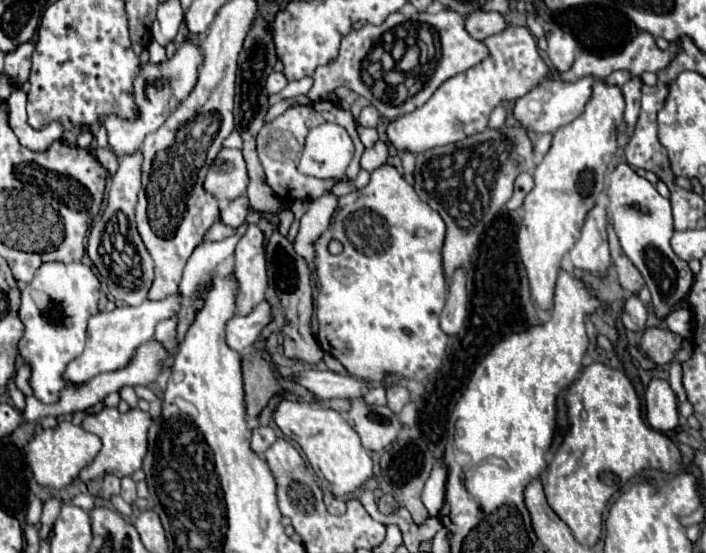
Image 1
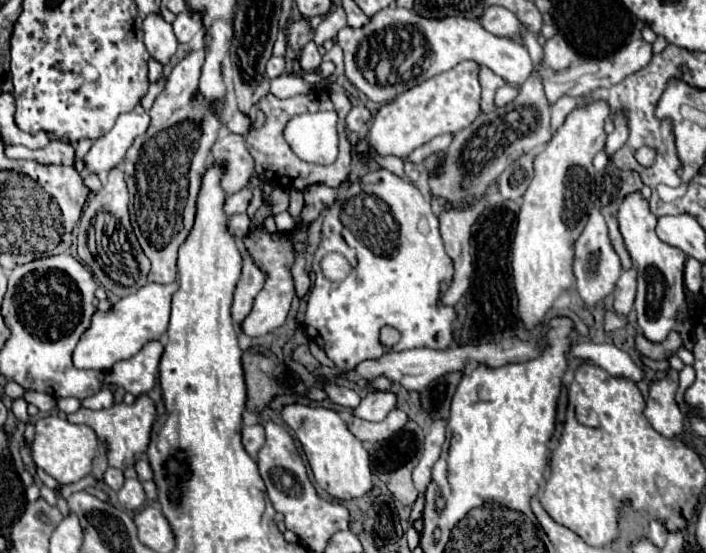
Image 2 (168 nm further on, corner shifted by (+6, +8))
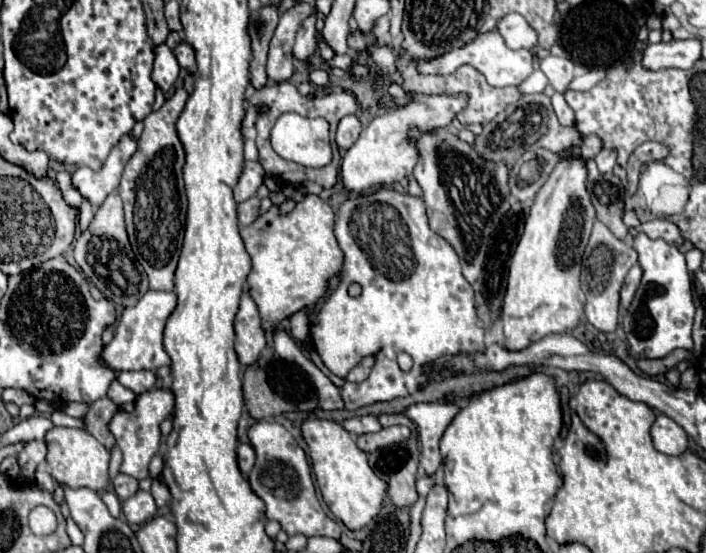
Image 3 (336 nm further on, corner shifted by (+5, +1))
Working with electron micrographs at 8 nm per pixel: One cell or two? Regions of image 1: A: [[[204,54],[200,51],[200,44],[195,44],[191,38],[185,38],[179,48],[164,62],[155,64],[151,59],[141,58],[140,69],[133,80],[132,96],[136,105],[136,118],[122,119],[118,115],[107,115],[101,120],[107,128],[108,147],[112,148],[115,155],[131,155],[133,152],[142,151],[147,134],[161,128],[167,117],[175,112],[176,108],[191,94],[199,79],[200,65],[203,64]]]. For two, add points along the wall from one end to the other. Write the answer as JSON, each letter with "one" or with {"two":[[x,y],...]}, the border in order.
{"A":"one"}

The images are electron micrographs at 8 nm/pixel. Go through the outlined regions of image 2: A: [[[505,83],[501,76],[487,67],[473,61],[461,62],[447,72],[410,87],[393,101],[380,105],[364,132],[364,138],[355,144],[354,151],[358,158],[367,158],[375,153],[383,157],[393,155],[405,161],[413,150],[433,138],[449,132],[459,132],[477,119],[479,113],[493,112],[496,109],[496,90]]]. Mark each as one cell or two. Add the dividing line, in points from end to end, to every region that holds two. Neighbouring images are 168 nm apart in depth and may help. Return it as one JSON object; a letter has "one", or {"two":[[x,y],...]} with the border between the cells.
{"A":{"two":[[478,65],[477,78],[480,86],[479,108],[481,112]]}}

